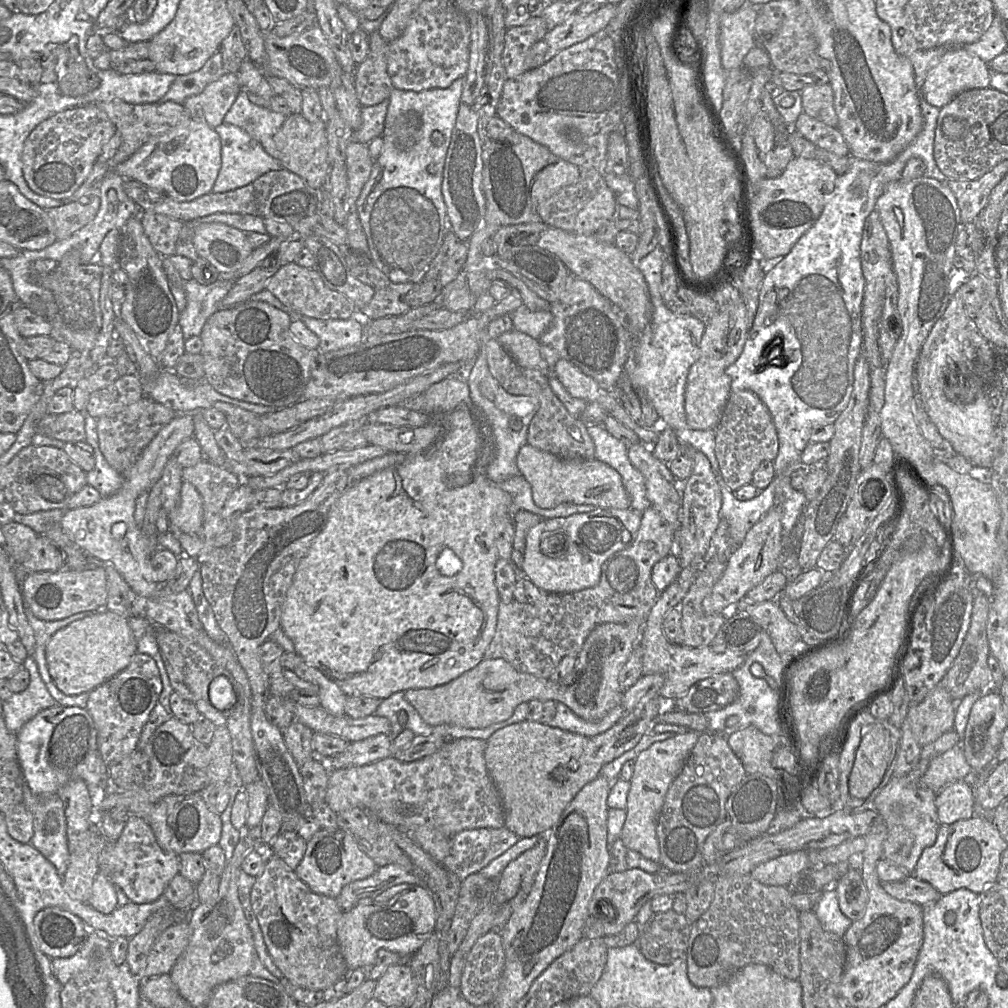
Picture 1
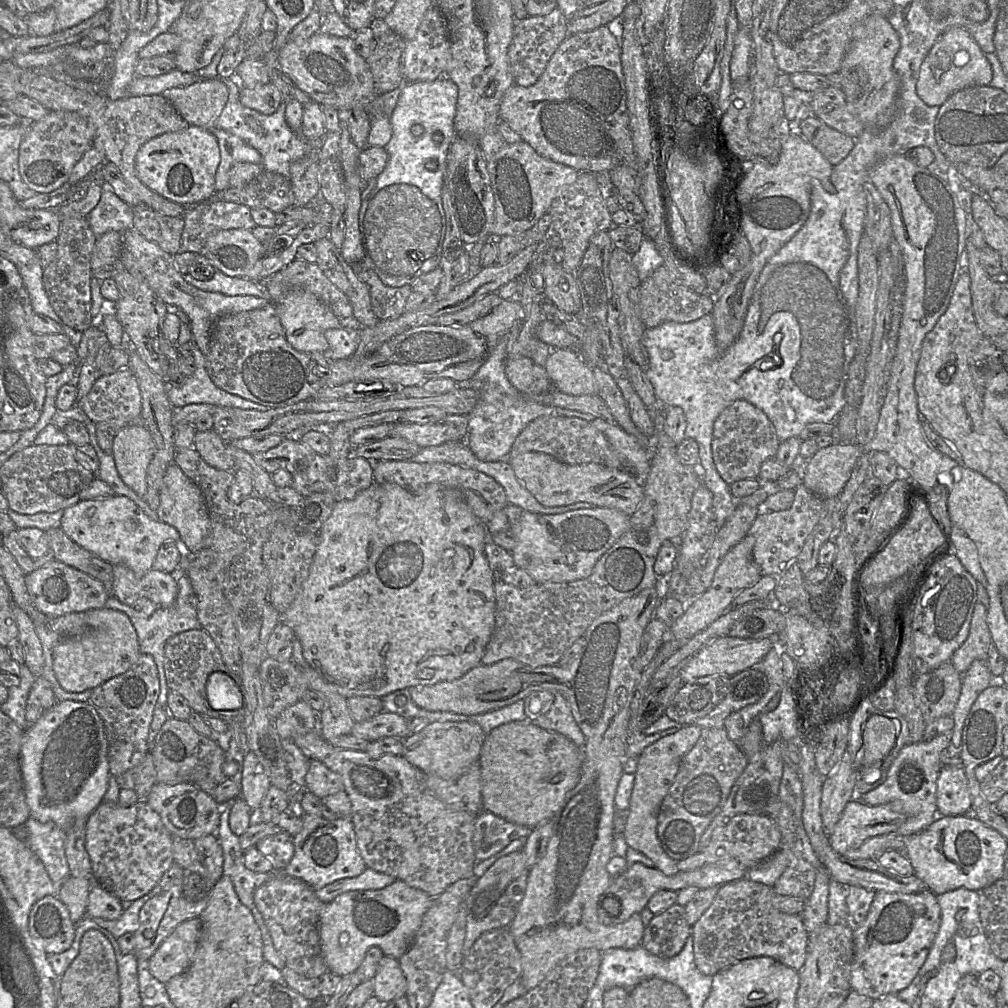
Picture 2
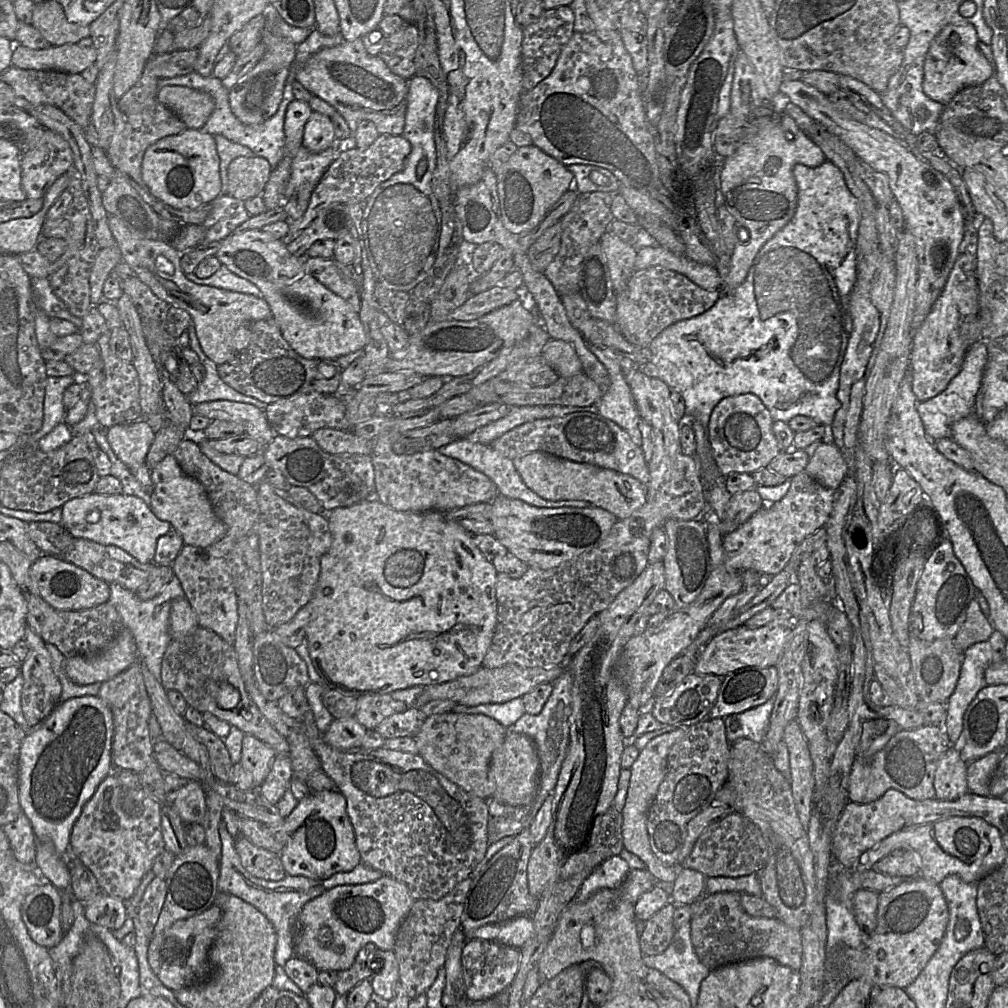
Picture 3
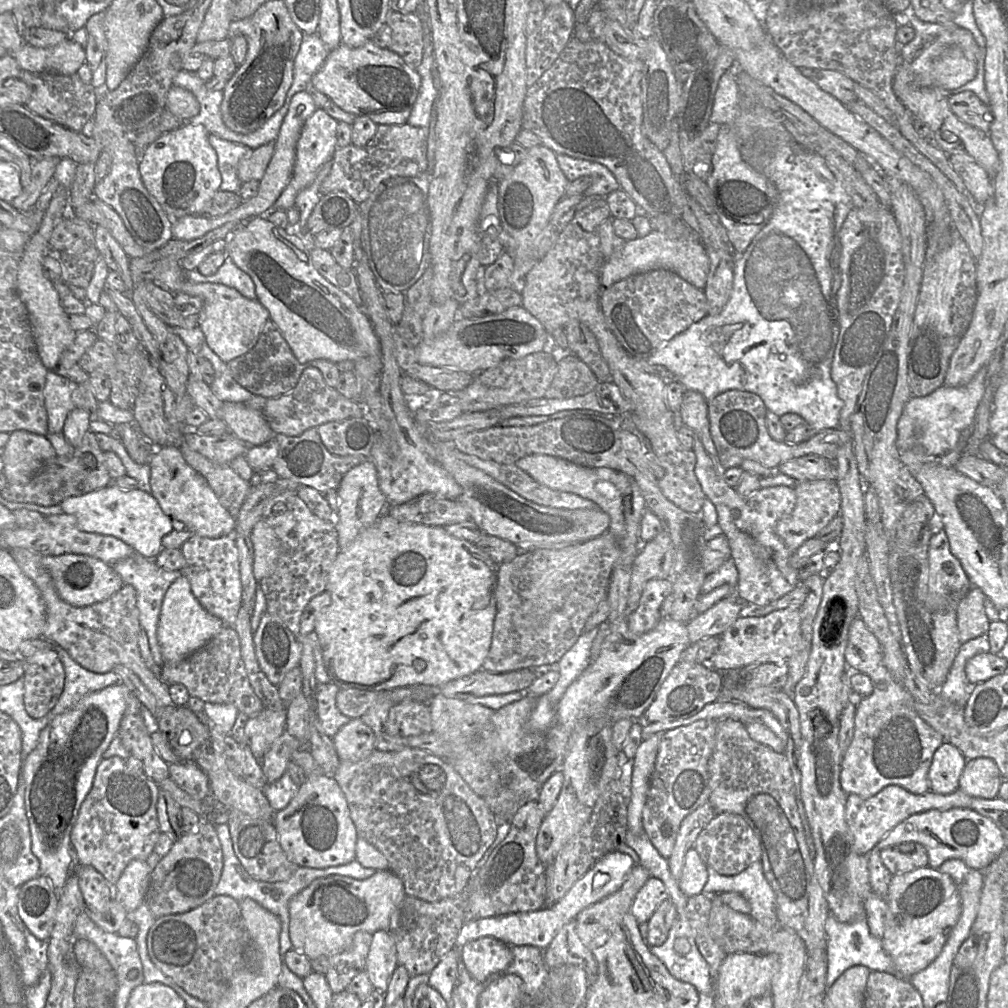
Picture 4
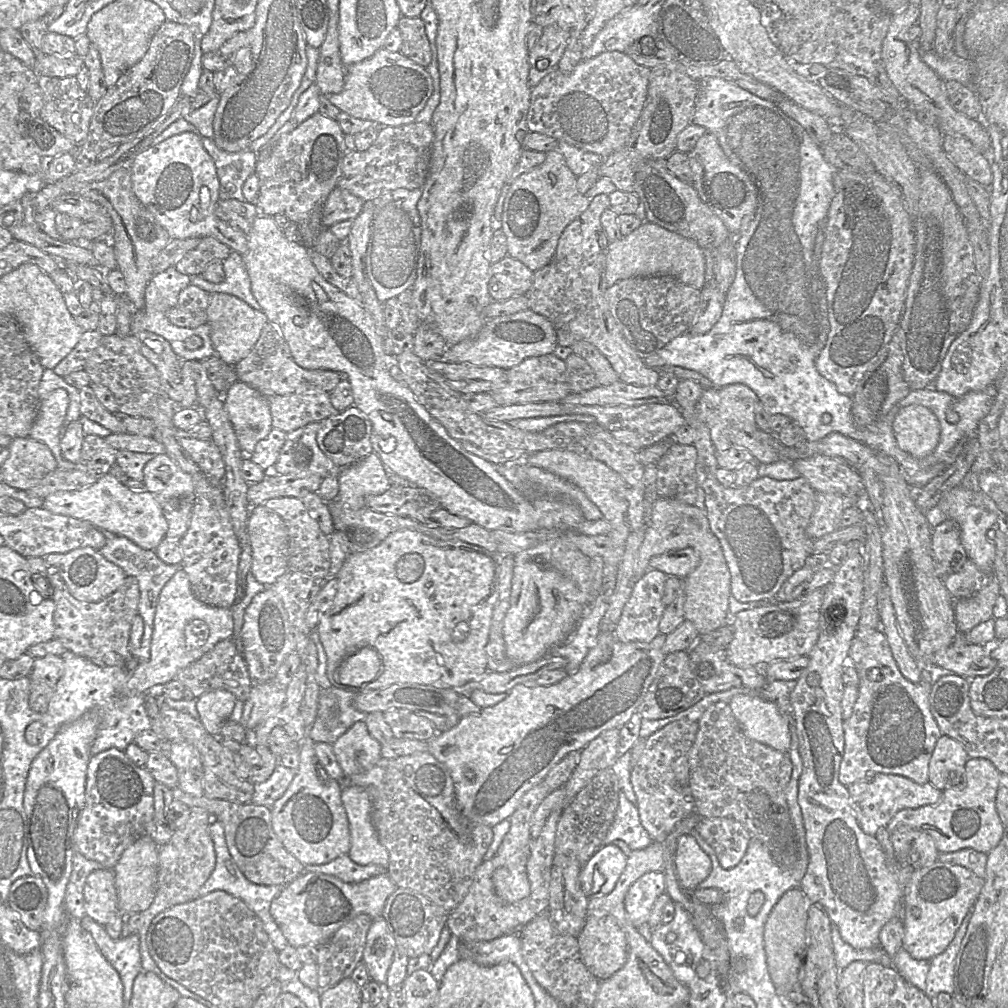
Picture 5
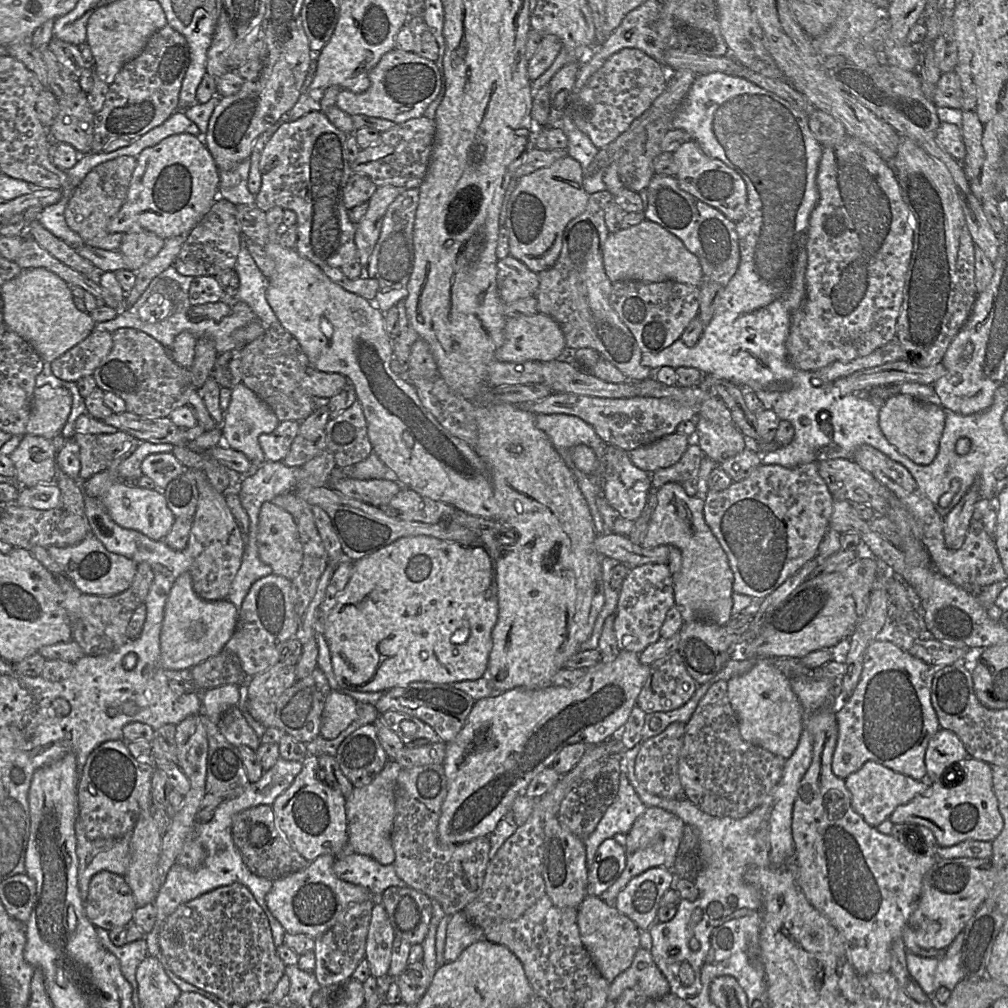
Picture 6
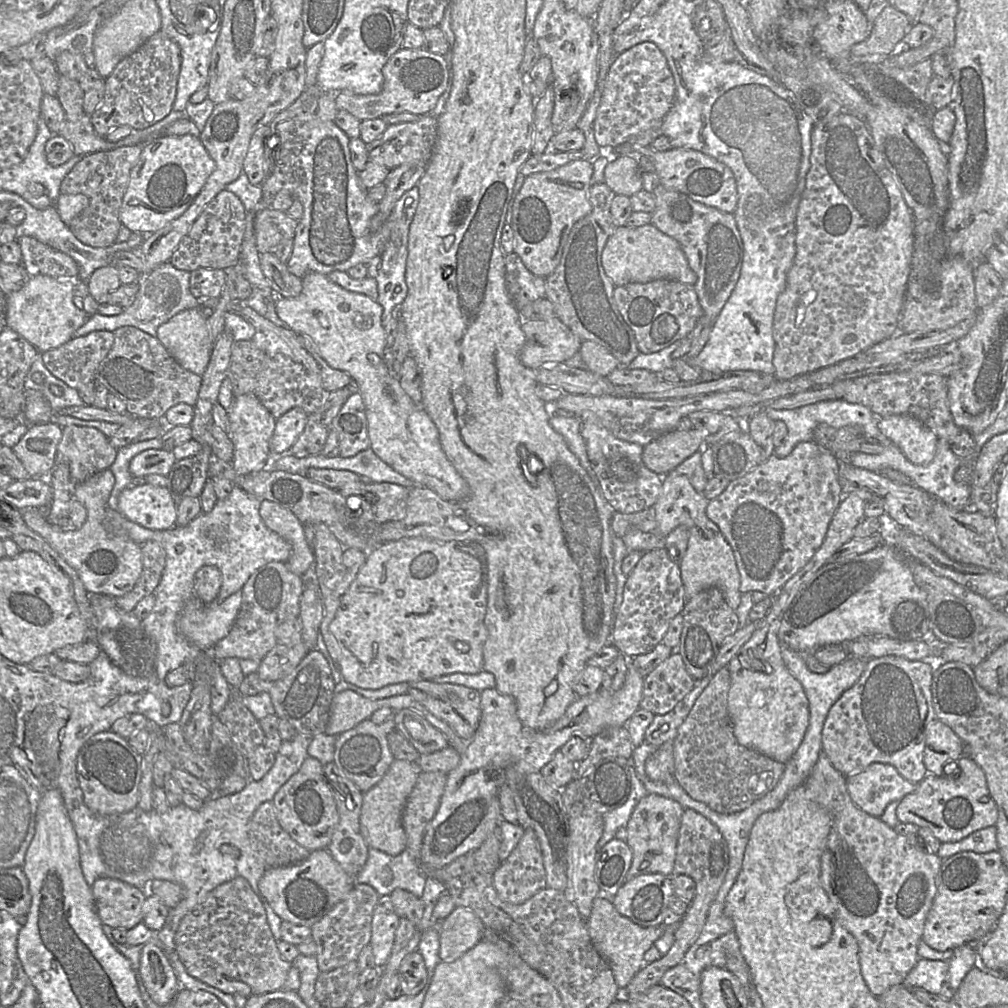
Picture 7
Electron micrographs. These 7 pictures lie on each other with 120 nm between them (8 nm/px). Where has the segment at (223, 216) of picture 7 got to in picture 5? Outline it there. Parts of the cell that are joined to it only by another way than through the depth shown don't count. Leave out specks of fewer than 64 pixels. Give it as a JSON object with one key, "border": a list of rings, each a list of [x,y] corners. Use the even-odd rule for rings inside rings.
{"border":[[[203,237],[199,245],[189,251],[177,264],[176,269],[186,275],[200,275],[208,263],[214,259],[224,261],[231,249],[213,237]]]}

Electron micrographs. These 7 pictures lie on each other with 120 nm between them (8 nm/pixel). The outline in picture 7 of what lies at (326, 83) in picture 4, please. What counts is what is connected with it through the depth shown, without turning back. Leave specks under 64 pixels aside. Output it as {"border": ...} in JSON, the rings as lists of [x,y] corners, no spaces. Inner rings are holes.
{"border":[[[401,48],[383,66],[382,74],[384,83],[379,94],[358,95],[343,90],[335,93],[336,108],[347,111],[360,121],[402,112],[424,116],[431,114],[448,83],[448,66],[445,56],[422,48]]]}

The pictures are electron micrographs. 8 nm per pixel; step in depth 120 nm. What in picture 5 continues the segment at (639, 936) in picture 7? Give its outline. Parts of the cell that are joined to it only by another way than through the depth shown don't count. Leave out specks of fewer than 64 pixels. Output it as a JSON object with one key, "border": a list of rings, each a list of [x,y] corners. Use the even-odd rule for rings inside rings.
{"border":[[[588,915],[578,943],[584,965],[600,981],[610,978],[627,961],[626,936],[609,915]]]}

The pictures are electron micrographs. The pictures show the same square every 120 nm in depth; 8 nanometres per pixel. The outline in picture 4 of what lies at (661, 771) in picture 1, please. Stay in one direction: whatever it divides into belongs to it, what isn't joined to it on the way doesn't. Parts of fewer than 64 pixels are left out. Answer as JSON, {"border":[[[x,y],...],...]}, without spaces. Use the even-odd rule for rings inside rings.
{"border":[[[663,733],[641,742],[633,759],[631,799],[627,807],[627,828],[634,835],[644,834],[642,812],[649,791],[659,743]]]}

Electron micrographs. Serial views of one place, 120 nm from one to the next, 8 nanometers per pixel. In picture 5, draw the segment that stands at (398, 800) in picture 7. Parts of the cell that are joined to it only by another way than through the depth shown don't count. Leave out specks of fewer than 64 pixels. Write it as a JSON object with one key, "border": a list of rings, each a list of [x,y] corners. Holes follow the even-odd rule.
{"border":[[[345,785],[341,799],[349,821],[351,848],[347,854],[351,860],[363,866],[375,864],[388,868],[390,856],[387,849],[380,843],[378,833],[372,823],[372,802],[366,789],[361,786]]]}

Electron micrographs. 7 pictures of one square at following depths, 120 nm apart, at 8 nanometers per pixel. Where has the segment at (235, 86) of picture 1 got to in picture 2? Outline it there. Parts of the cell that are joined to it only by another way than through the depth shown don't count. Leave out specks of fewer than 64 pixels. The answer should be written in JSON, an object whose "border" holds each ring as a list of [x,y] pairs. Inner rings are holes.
{"border":[[[218,77],[165,90],[162,96],[190,125],[212,131],[228,101],[229,91]]]}

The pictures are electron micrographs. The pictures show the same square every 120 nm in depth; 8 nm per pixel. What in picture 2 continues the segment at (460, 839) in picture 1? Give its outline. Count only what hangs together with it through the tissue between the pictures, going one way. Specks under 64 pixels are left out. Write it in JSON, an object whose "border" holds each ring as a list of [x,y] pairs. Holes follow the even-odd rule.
{"border":[[[483,811],[475,821],[472,839],[476,861],[493,856],[513,840],[526,839],[531,830],[526,826],[508,822],[490,811]]]}

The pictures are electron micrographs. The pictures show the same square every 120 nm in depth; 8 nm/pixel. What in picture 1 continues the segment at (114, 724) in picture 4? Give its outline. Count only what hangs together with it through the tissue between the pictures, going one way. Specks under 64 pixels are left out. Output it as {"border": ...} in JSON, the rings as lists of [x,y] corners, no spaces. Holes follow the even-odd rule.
{"border":[[[54,705],[39,712],[17,732],[17,754],[24,781],[37,797],[57,794],[74,779],[83,780],[90,793],[109,780],[97,745],[97,730],[86,708]]]}

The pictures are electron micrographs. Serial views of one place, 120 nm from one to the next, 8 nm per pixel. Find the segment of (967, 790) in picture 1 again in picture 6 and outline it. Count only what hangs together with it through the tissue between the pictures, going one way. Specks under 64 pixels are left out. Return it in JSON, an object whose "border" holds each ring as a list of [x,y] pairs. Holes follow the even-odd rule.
{"border":[[[940,728],[929,741],[925,753],[927,781],[929,783],[943,781],[944,784],[959,781],[964,771],[957,763],[967,756],[969,755],[959,737],[950,730]],[[957,768],[961,769],[960,774],[957,774]],[[949,772],[950,778],[947,777]]]}

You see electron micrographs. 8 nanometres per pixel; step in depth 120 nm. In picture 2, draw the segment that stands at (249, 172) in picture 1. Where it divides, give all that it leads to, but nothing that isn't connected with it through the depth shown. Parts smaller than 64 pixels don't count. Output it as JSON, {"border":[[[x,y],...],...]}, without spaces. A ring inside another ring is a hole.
{"border":[[[213,129],[212,133],[218,140],[221,155],[220,165],[216,172],[217,191],[230,188],[230,170],[234,164],[239,162],[263,164],[261,154],[241,138],[222,129]]]}

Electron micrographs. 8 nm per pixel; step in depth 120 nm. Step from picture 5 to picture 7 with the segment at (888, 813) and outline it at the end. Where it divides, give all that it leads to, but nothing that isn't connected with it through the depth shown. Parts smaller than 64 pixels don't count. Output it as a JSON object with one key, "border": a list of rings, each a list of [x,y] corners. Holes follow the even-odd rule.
{"border":[[[876,762],[846,776],[846,786],[858,808],[880,818],[890,803],[901,801],[917,784],[903,778],[894,766]]]}

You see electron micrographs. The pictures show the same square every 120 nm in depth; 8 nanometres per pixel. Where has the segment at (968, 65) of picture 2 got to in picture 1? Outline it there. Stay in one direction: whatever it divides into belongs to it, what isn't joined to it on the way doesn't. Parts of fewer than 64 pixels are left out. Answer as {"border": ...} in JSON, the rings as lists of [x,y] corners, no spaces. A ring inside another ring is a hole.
{"border":[[[960,47],[948,50],[939,62],[929,69],[922,93],[929,104],[941,109],[958,94],[972,89],[987,88],[989,85],[990,69],[988,64],[972,52],[968,52],[964,47]]]}

